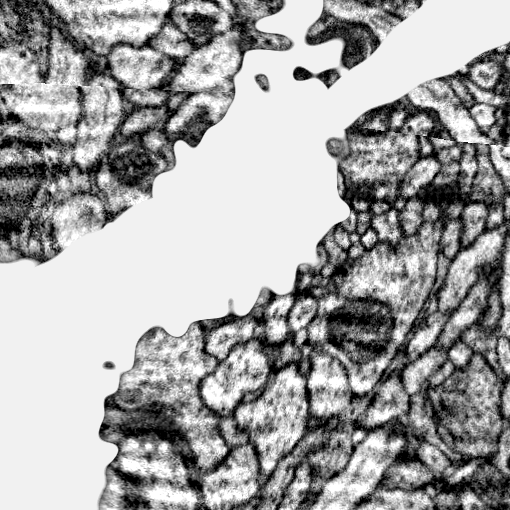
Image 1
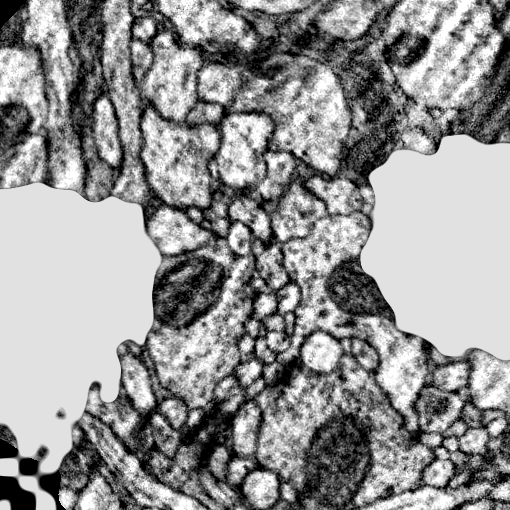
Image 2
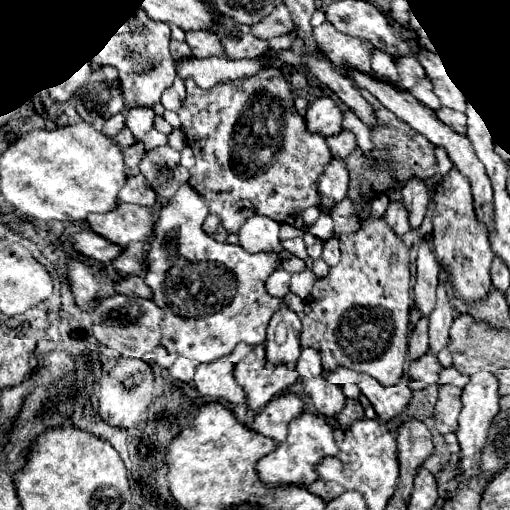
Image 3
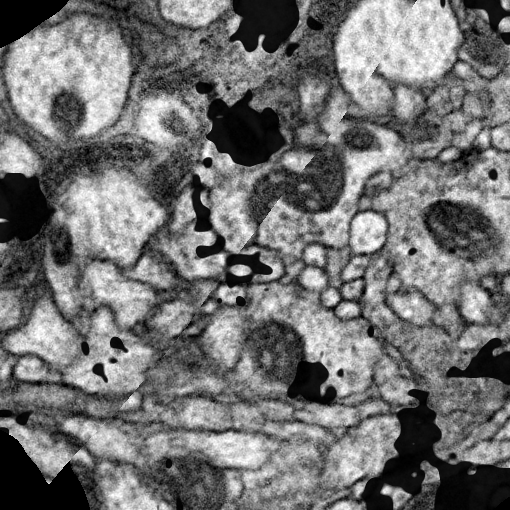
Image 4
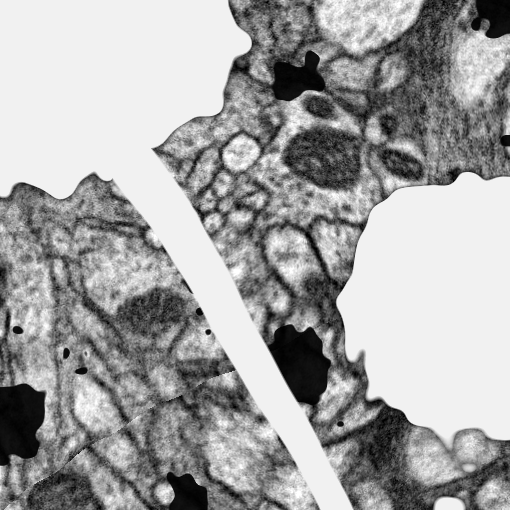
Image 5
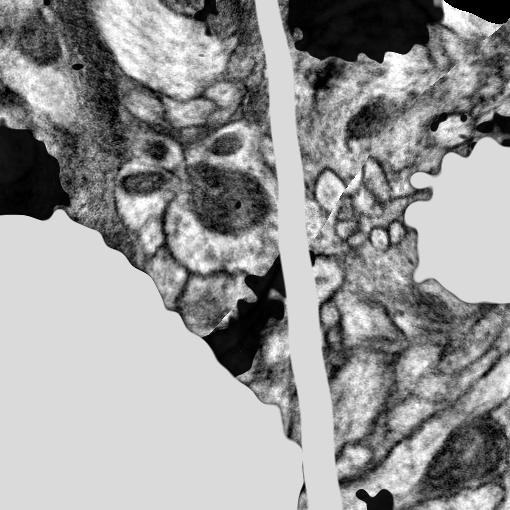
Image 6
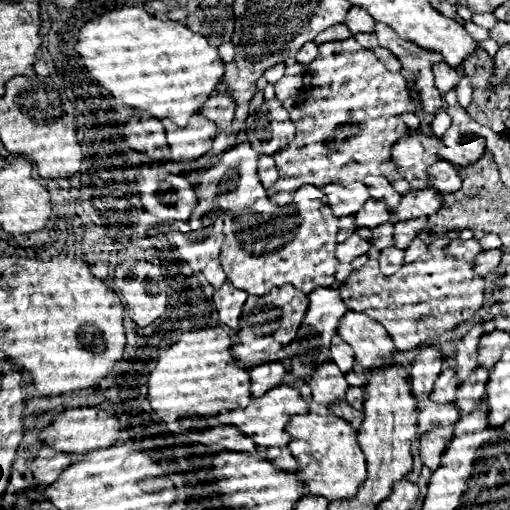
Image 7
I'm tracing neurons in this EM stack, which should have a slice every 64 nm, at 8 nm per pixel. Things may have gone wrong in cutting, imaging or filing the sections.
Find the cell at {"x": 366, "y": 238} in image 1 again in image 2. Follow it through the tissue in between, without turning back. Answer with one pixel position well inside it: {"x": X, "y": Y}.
{"x": 245, "y": 345}

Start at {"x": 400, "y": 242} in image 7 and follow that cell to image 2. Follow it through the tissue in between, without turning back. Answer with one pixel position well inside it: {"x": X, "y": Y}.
{"x": 229, "y": 396}

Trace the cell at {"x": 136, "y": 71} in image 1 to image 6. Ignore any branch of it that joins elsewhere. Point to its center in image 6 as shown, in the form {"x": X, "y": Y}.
{"x": 183, "y": 115}

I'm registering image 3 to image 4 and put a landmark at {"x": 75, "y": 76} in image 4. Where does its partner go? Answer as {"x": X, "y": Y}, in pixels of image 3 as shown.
{"x": 71, "y": 487}

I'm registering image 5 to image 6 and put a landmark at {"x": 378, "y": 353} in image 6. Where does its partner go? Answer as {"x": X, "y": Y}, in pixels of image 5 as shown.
{"x": 193, "y": 364}

